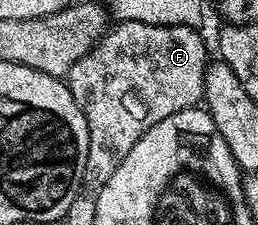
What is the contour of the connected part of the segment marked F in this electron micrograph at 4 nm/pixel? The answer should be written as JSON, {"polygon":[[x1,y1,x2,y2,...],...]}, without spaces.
{"polygon":[[122,21,112,24,100,37,98,43,90,49,67,73,65,78,69,91,77,104,83,106,83,114,89,127,89,151,85,159,83,185,88,190,98,191,113,171,133,151,133,143,145,135,150,125,169,119,169,115,182,109,194,109,203,101,205,71,209,64,207,45,198,28,187,25,157,26,153,23]]}

